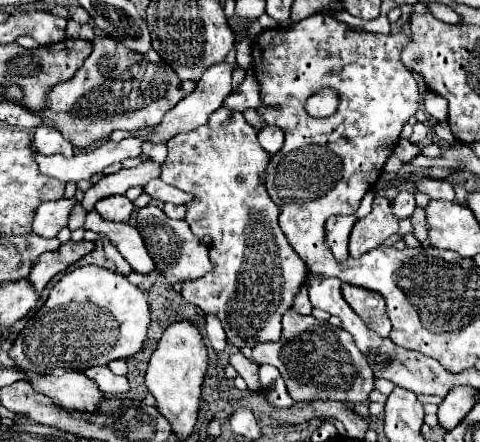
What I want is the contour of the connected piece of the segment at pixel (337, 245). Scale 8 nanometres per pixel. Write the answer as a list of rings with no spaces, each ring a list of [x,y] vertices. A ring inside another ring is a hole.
[[[347,215],[347,217],[331,217],[327,219],[325,227],[327,227],[327,247],[331,249],[331,253],[335,255],[335,259],[343,261],[349,257],[347,253],[347,245],[349,245],[349,233],[355,225],[355,217]]]

